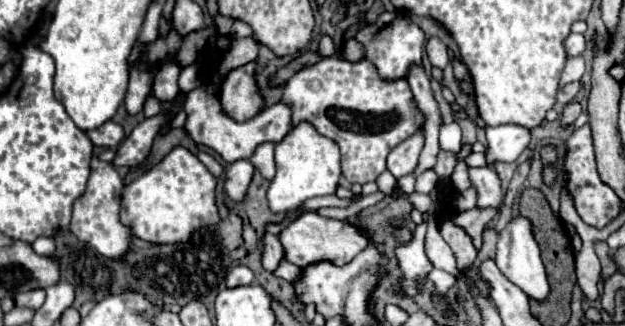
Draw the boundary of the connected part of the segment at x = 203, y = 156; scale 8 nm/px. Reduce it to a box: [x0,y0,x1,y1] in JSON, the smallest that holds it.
[197,151,223,177]

